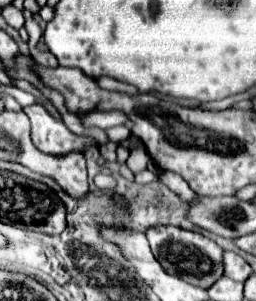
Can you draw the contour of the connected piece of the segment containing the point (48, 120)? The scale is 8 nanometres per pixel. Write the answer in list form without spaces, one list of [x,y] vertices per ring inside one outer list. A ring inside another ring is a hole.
[[[26,106],[26,116],[32,124],[32,142],[42,154],[66,156],[70,152],[84,152],[90,146],[96,146],[92,138],[72,134],[64,122],[58,122],[44,106]]]

